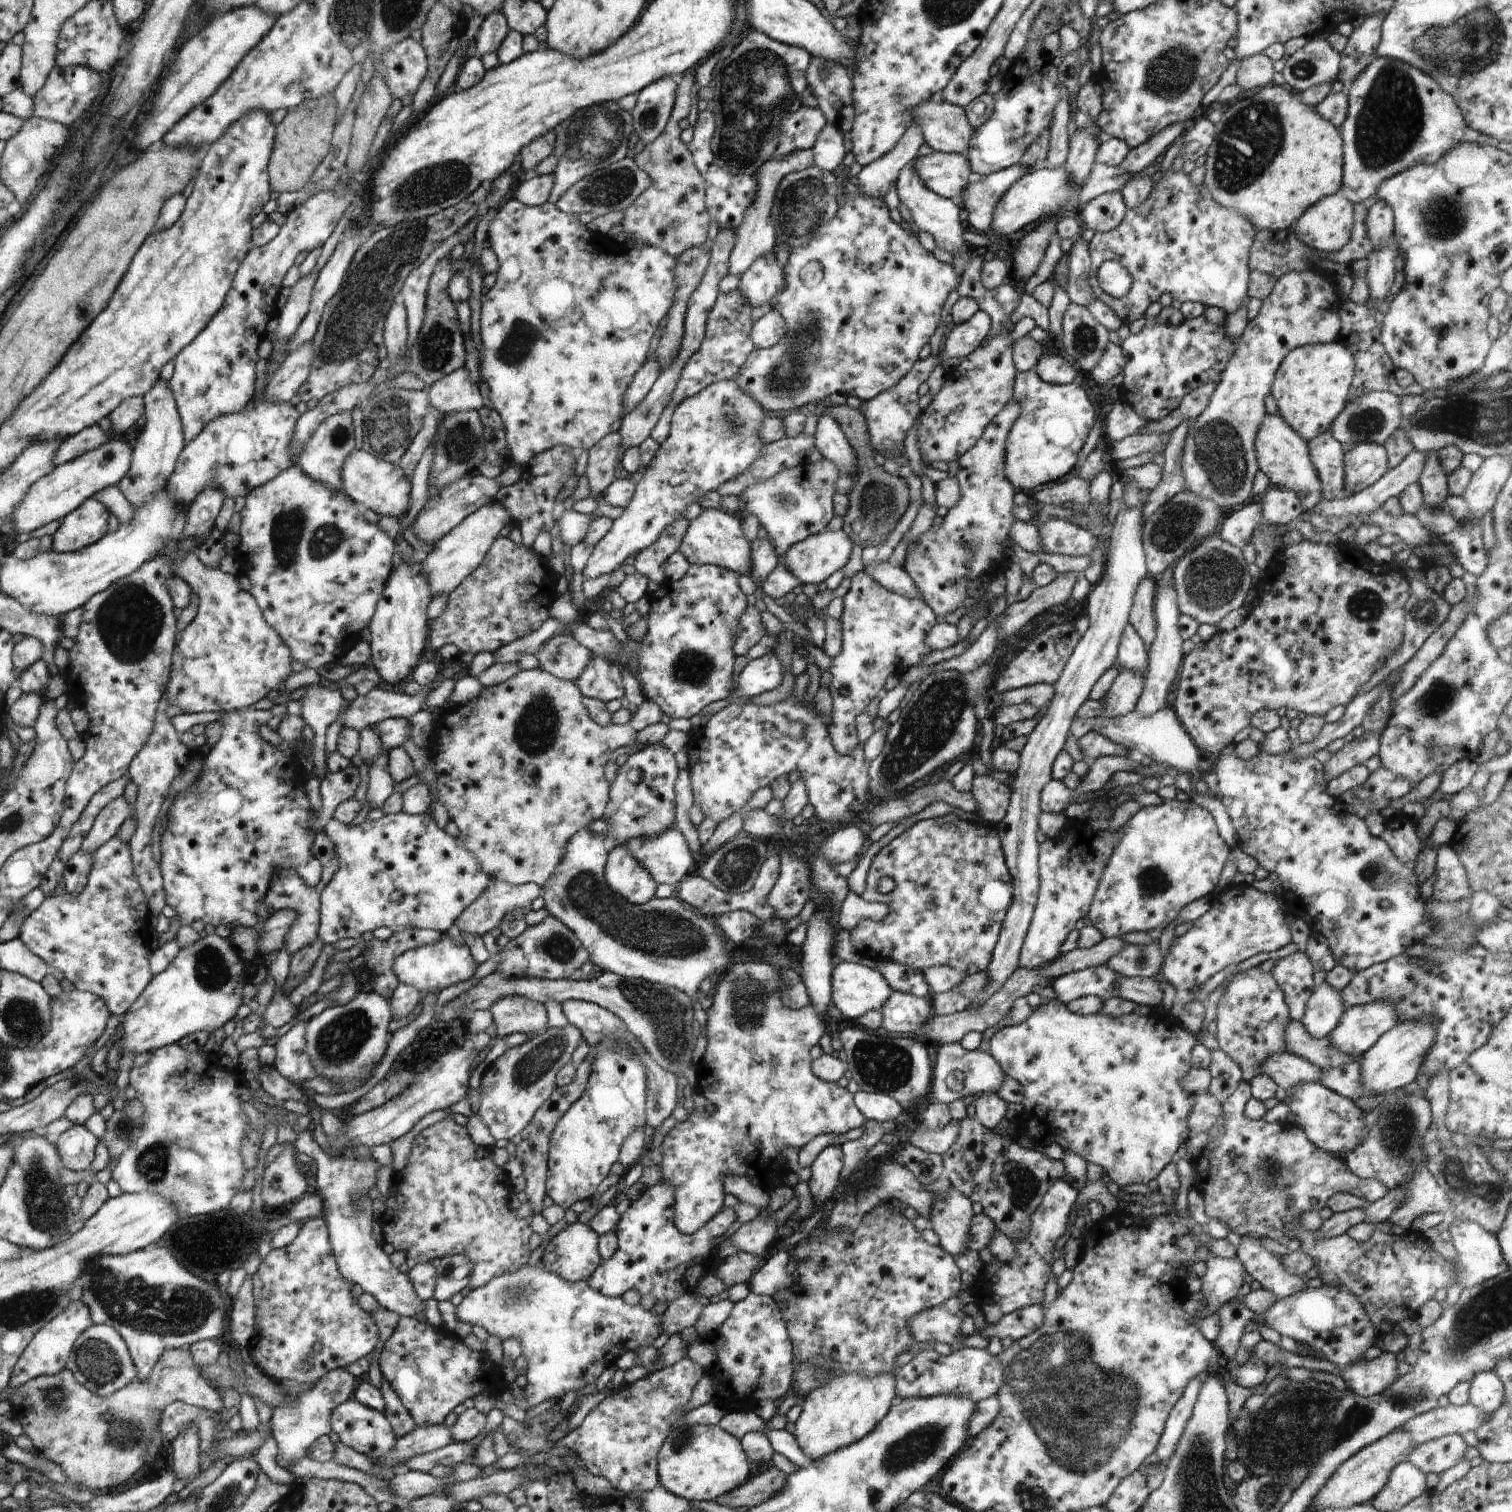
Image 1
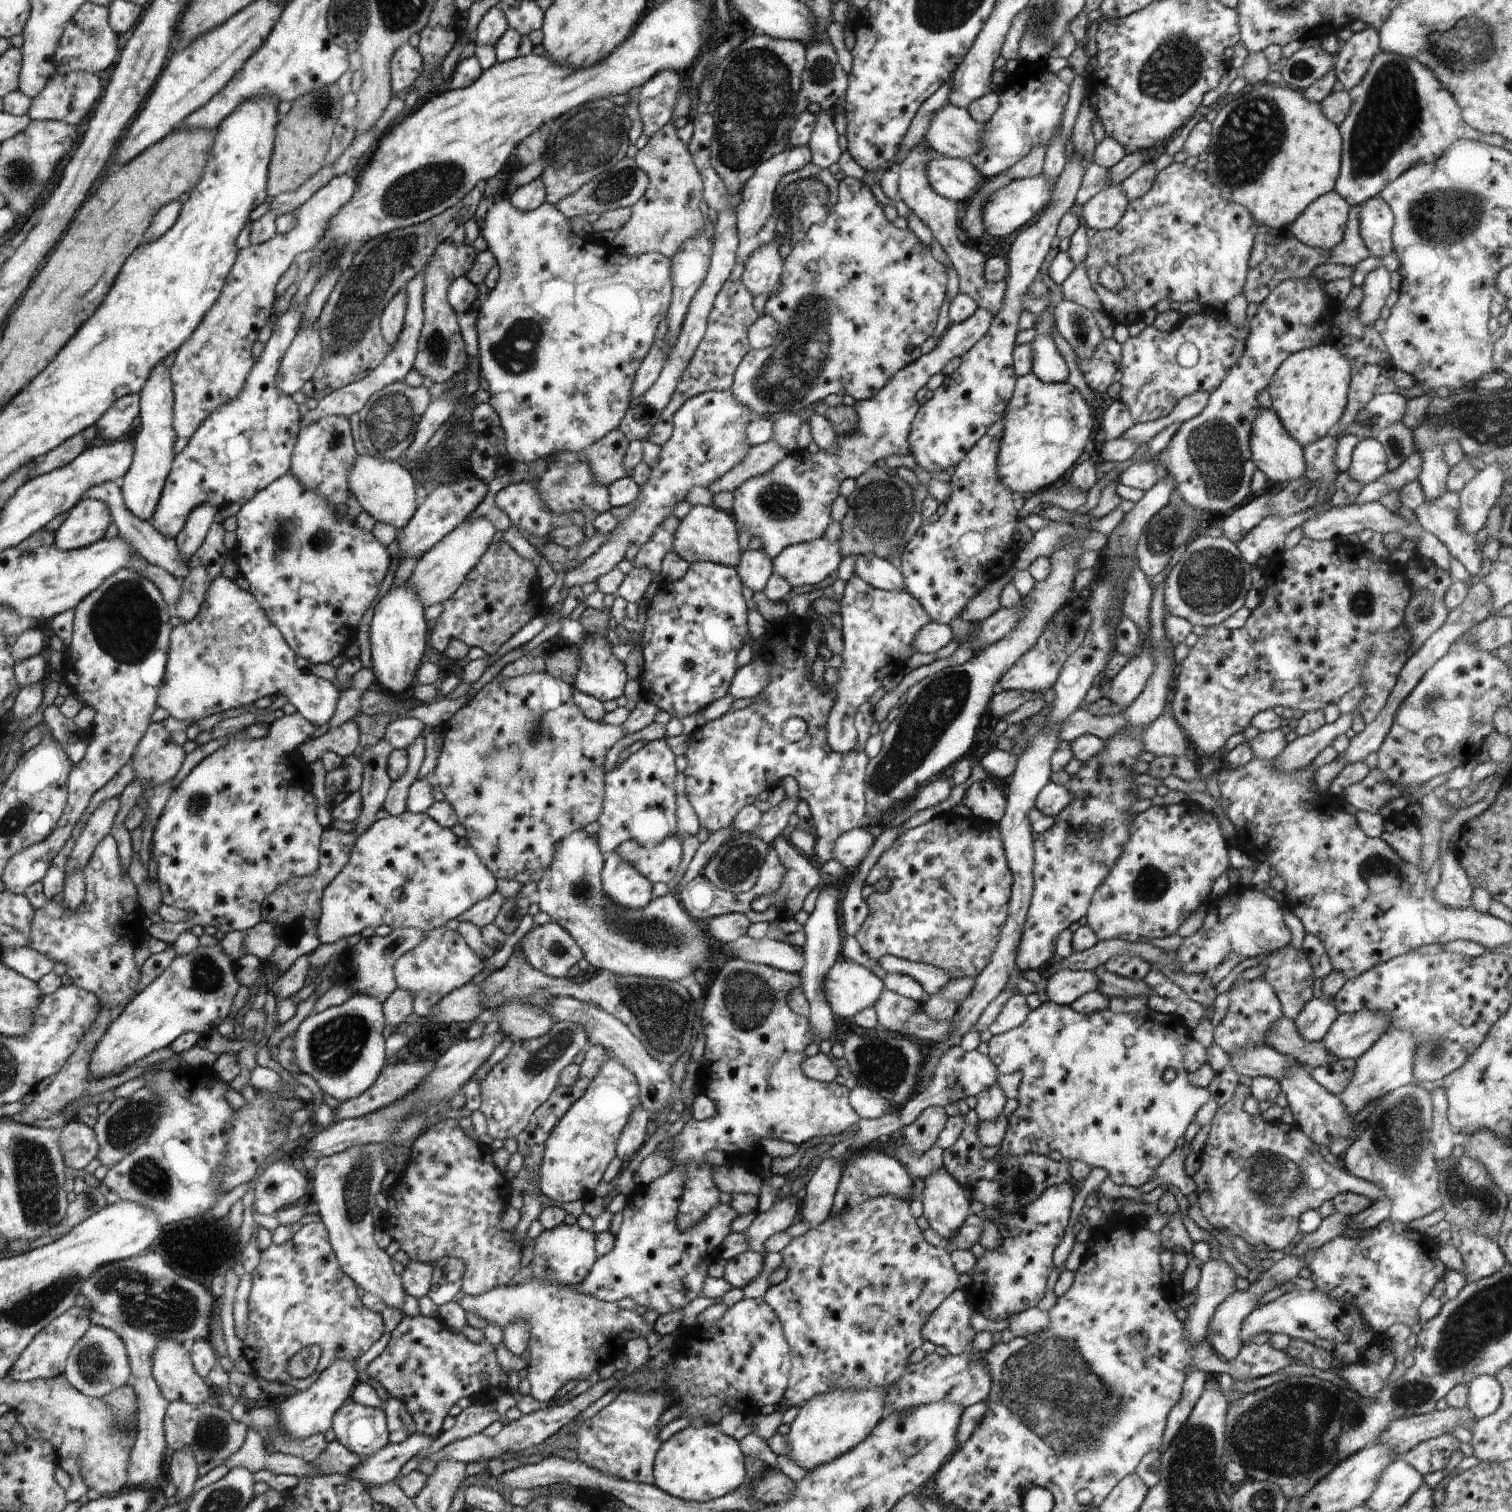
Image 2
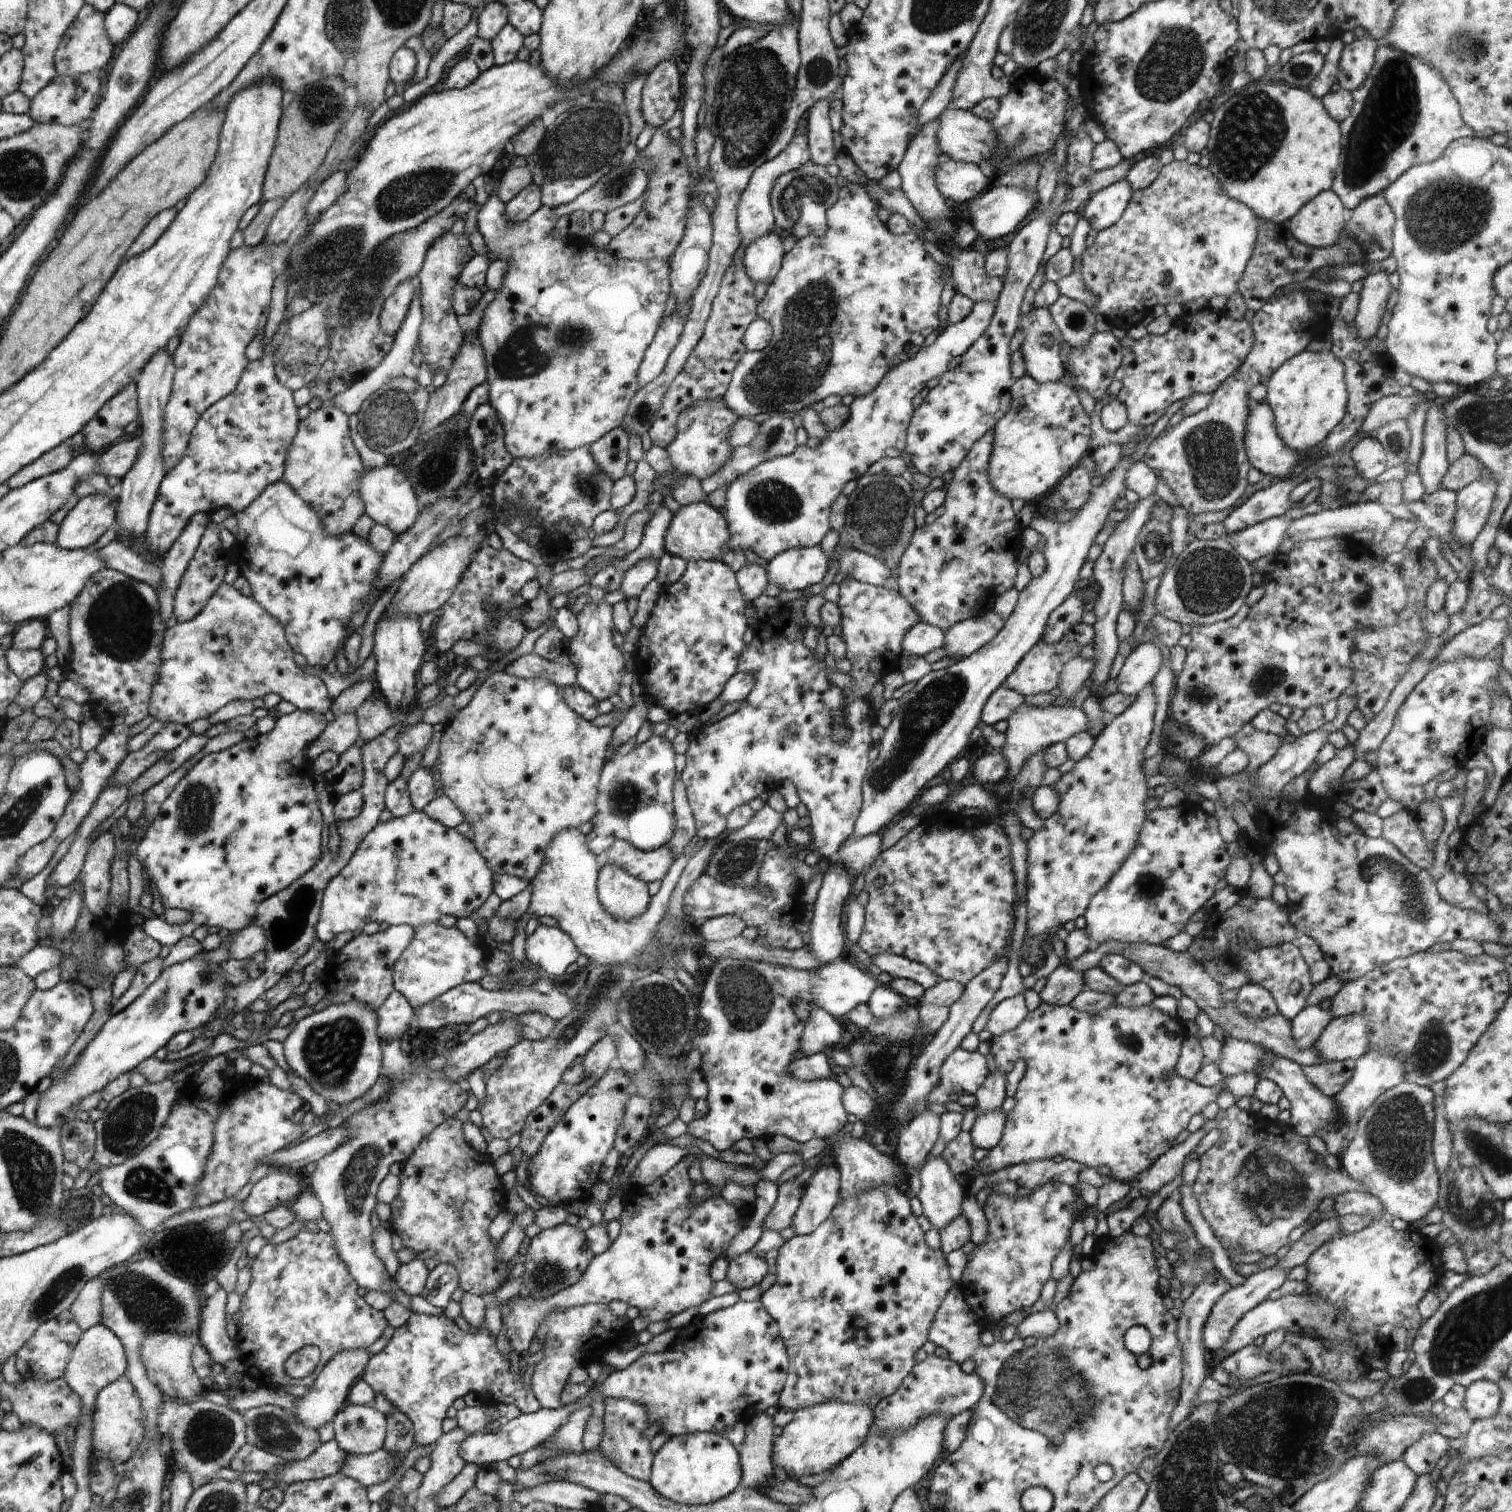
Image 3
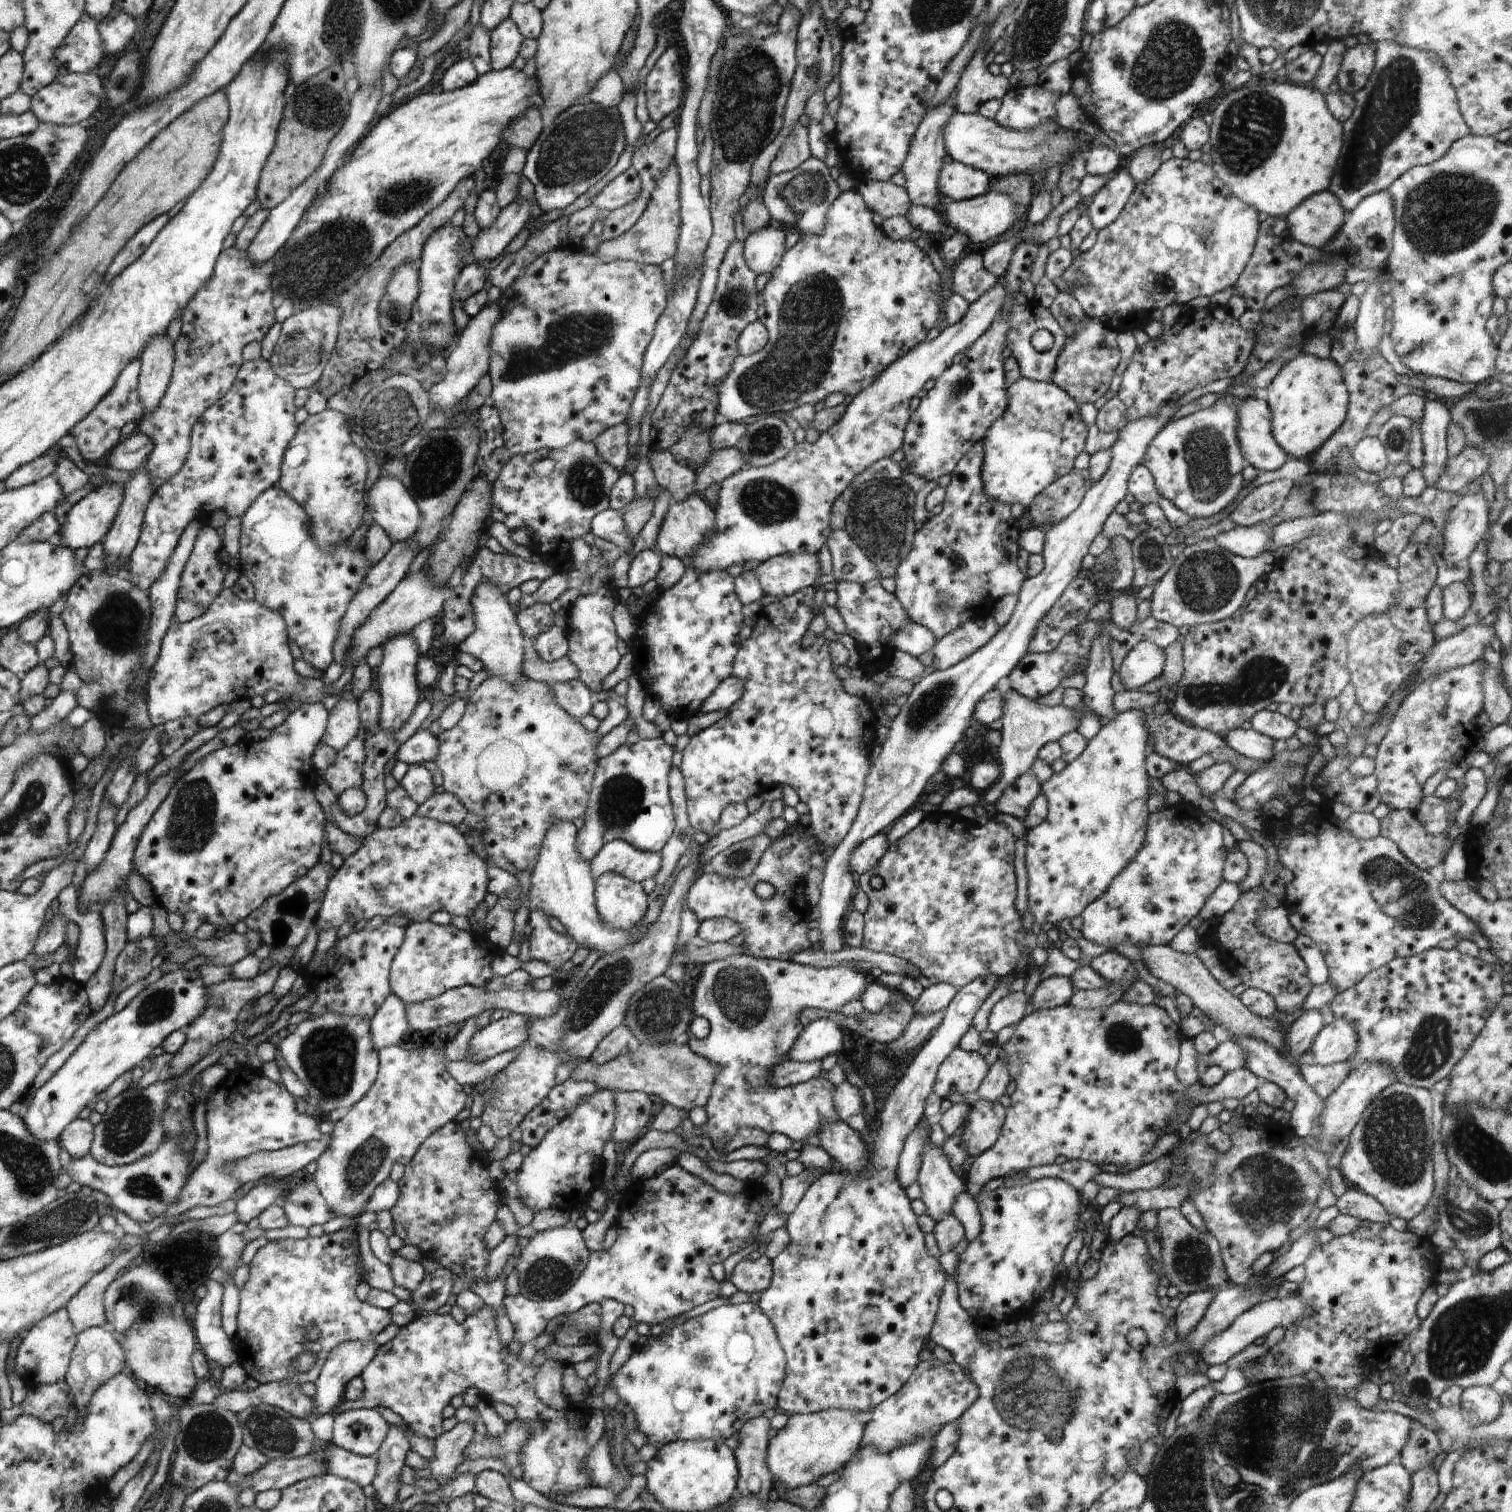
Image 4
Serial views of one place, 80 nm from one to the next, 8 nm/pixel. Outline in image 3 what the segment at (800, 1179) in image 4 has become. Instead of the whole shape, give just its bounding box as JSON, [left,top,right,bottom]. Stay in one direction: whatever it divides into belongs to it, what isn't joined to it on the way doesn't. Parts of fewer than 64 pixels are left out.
[763,1177,806,1232]

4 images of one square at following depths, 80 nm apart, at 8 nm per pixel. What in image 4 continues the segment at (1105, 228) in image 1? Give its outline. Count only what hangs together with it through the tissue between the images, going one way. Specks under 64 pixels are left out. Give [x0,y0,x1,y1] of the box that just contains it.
[1088,169,1135,230]

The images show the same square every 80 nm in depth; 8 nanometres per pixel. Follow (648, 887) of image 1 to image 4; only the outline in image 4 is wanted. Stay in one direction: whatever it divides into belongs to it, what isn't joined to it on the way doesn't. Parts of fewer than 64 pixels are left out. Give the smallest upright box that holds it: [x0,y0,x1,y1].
[595,872,648,931]

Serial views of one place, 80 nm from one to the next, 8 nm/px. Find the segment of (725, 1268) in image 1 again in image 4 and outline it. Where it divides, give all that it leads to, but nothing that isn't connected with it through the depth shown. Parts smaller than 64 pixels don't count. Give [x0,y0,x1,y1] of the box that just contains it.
[730,1254,772,1295]

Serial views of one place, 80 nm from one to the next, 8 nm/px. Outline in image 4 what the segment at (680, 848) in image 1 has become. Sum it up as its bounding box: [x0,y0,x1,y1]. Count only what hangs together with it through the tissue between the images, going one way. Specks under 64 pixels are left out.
[590,839,660,883]

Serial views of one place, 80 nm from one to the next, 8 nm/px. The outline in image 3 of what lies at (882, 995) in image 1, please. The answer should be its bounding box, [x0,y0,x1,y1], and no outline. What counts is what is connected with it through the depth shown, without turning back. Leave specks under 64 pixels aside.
[686,957,877,1151]

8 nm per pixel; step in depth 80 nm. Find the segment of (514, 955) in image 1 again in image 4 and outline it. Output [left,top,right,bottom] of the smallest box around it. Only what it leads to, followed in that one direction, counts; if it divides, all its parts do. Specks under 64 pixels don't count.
[530,909,579,970]

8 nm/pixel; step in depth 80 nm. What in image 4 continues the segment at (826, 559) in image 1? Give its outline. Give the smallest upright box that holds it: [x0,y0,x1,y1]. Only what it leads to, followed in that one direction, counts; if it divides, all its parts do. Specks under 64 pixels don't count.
[751,553,820,596]

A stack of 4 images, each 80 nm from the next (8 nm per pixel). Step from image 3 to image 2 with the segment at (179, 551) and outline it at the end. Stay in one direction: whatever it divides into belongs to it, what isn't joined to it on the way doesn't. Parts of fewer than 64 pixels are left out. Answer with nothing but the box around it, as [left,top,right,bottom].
[174,505,217,559]

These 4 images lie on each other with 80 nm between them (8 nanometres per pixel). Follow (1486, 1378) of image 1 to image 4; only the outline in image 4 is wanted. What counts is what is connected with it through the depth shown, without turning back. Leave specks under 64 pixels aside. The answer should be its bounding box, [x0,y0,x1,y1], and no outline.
[1460,1386,1503,1426]

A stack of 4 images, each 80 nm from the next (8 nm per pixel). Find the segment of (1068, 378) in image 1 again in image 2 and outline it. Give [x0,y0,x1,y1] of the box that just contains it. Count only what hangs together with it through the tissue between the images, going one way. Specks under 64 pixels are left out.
[1029,309,1069,383]

